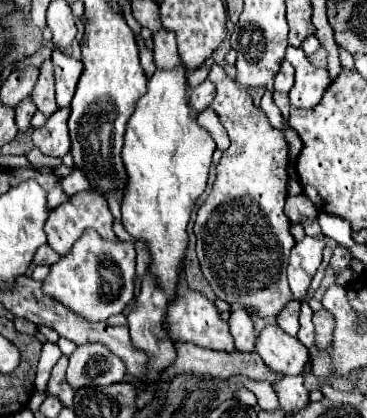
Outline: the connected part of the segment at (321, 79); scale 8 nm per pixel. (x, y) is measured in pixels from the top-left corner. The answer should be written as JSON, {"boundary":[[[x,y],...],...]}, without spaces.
{"boundary":[[[291,45],[287,47],[285,59],[295,67],[295,85],[291,87],[291,105],[299,109],[313,109],[321,101],[325,87],[329,87],[331,83],[327,69],[315,69],[307,61],[303,49],[297,49]]]}

